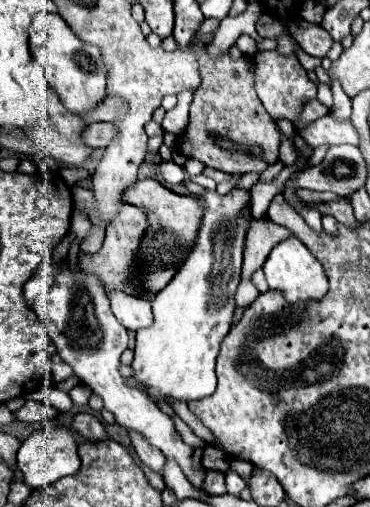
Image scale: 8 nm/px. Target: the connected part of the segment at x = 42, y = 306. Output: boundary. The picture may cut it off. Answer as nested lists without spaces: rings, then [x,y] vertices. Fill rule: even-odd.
[[[64,266],[56,282],[52,284],[42,298],[38,296],[34,302],[34,310],[38,318],[46,324],[46,332],[52,338],[52,342],[58,348],[58,354],[64,362],[68,362],[74,370],[74,374],[88,386],[92,392],[102,396],[104,408],[114,414],[116,424],[120,424],[126,432],[138,432],[144,436],[144,440],[152,446],[156,446],[166,458],[174,458],[178,466],[182,468],[184,476],[188,482],[202,490],[204,478],[206,478],[206,468],[194,468],[192,466],[192,454],[194,448],[184,444],[180,434],[174,428],[174,422],[168,414],[164,414],[156,402],[146,396],[142,390],[132,390],[124,384],[124,378],[118,372],[120,366],[120,354],[128,346],[128,330],[120,326],[110,312],[110,302],[108,296],[98,282],[96,276],[84,274],[82,270],[72,272],[68,266]],[[68,284],[72,284],[72,294],[68,294]]]

